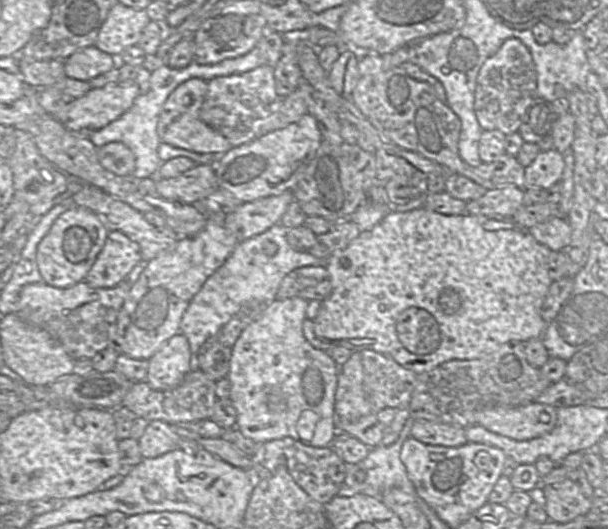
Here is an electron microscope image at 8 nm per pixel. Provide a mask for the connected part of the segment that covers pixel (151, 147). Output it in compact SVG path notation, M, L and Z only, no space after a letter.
M257 46L245 55L226 59L216 64L202 65L192 61L188 66L180 69L162 65L151 72L150 90L148 93L138 95L129 110L104 128L90 134L88 138L98 149L112 142L124 143L130 148L136 159L133 175L138 178L153 178L156 181L156 176L162 163L158 155L158 147L161 140L157 133L157 124L163 105L170 94L180 84L192 78L199 78L208 82L215 77L245 73L260 65L261 58Z

